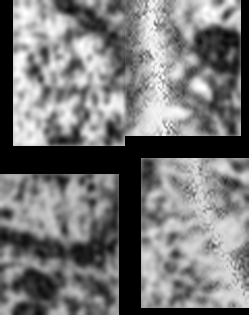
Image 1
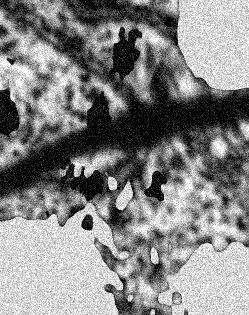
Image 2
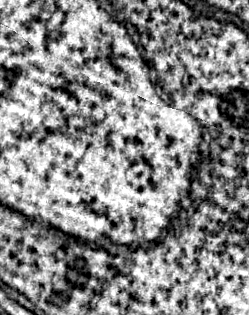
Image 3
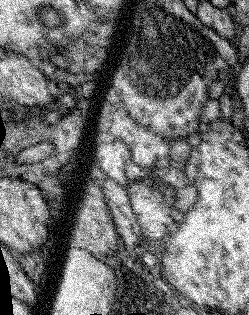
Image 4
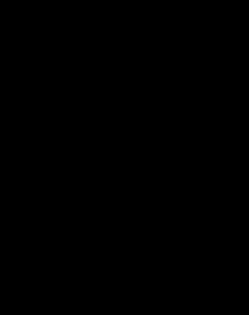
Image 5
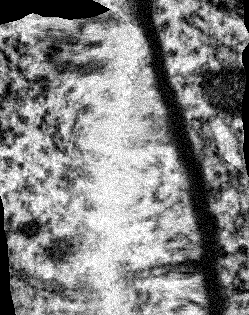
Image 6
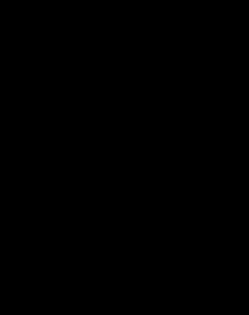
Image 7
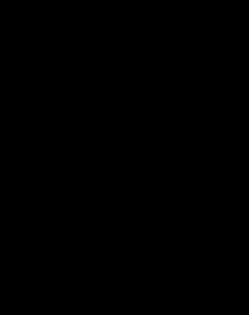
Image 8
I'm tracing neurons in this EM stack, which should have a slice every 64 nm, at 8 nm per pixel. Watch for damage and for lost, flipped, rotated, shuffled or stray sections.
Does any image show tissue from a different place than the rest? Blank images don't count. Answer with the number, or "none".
4

